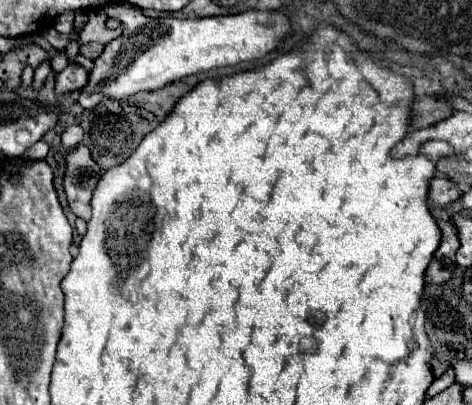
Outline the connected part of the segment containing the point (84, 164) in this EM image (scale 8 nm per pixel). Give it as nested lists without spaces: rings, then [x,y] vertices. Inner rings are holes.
[[[77,145],[67,155],[67,171],[63,179],[63,189],[67,195],[69,209],[77,217],[83,217],[85,221],[91,215],[91,195],[99,177],[101,177],[101,169],[91,159],[89,149],[85,149],[83,145]]]

